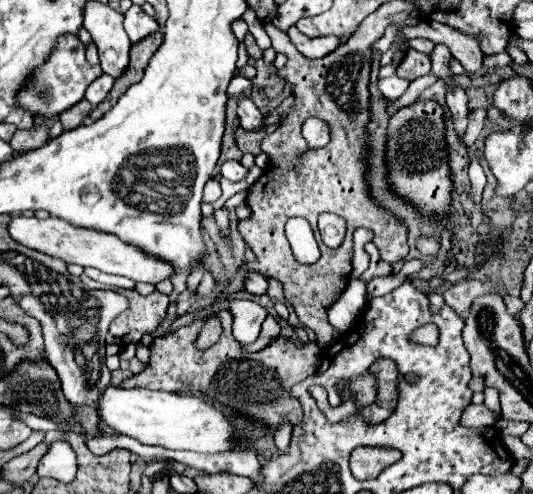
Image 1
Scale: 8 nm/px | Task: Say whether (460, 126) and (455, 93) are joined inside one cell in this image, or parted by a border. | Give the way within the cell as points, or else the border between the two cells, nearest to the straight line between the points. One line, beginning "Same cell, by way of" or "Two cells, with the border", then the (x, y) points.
Same cell, by way of (461, 109)

